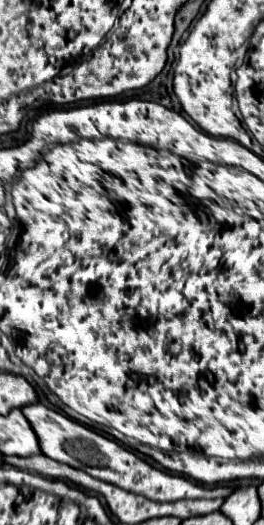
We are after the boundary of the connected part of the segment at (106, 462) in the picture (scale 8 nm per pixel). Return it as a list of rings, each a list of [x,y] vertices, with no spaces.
[[[40,403],[24,405],[22,415],[26,419],[30,419],[30,425],[34,425],[34,433],[38,433],[38,445],[42,445],[42,455],[46,455],[58,463],[66,463],[74,469],[82,469],[96,479],[102,479],[102,481],[116,485],[120,489],[126,489],[130,493],[138,493],[150,501],[162,503],[162,501],[180,501],[180,499],[216,499],[216,497],[228,497],[232,493],[230,487],[206,487],[206,485],[198,485],[186,477],[160,471],[160,469],[148,465],[144,459],[140,459],[134,451],[68,419],[66,415],[58,413],[52,407],[44,407]]]

